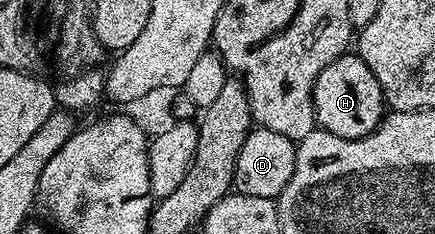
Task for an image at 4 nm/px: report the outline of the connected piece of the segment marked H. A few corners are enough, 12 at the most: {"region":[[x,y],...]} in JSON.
{"region":[[356,52],[318,72],[317,127],[365,138],[386,113]]}

